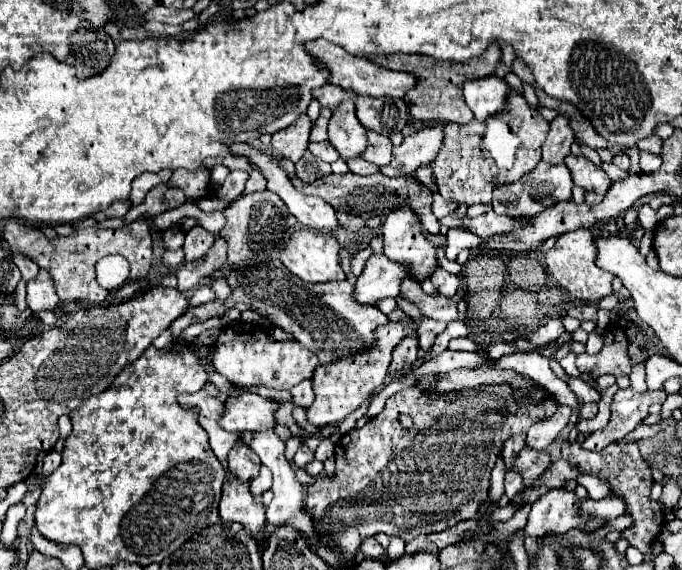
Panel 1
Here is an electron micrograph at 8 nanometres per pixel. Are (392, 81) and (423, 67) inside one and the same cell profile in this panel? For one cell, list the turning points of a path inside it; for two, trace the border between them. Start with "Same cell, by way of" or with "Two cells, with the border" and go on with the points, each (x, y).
Two cells, with the border (370, 59), (375, 64), (389, 70), (416, 74), (417, 85), (412, 87), (412, 90), (405, 94), (403, 98)

